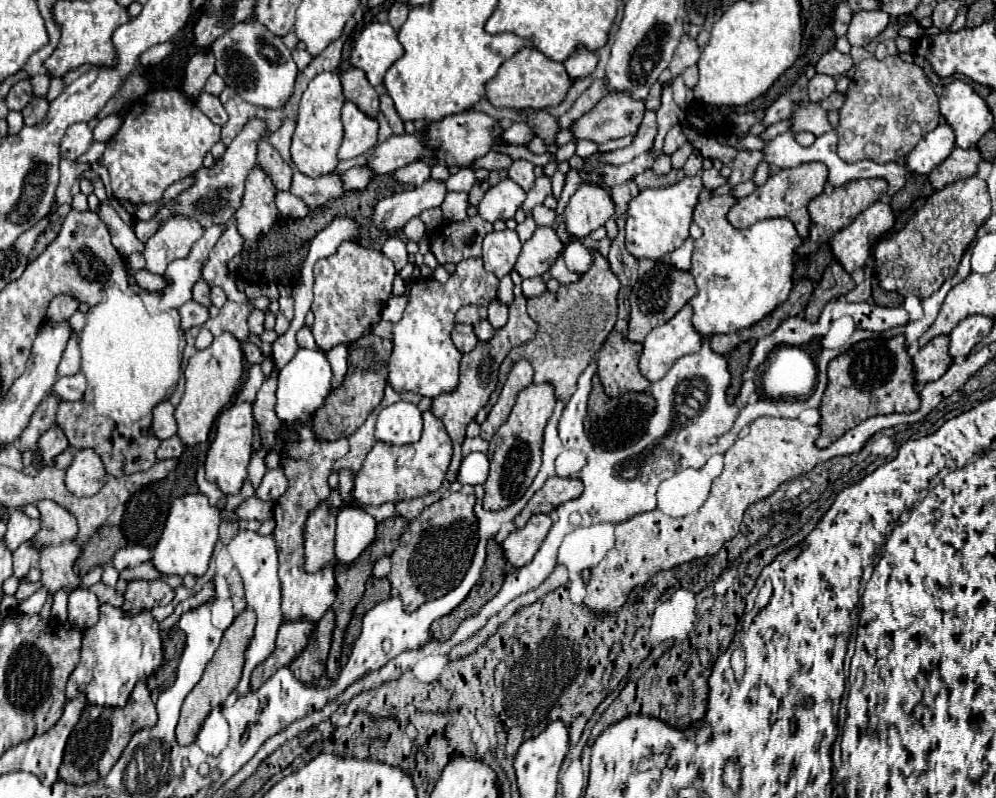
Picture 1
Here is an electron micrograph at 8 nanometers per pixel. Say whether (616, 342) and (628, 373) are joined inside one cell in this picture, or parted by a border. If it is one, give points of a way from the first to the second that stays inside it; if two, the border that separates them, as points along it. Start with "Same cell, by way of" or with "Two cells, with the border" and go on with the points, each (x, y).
Same cell, by way of (626, 358)

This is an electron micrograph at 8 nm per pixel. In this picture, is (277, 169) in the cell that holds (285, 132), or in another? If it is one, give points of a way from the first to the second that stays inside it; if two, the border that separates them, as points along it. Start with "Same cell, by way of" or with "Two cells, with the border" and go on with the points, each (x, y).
Two cells, with the border (267, 138), (268, 141), (271, 143), (271, 146), (273, 146), (273, 148), (277, 150), (279, 154), (281, 154), (283, 160), (292, 165)

